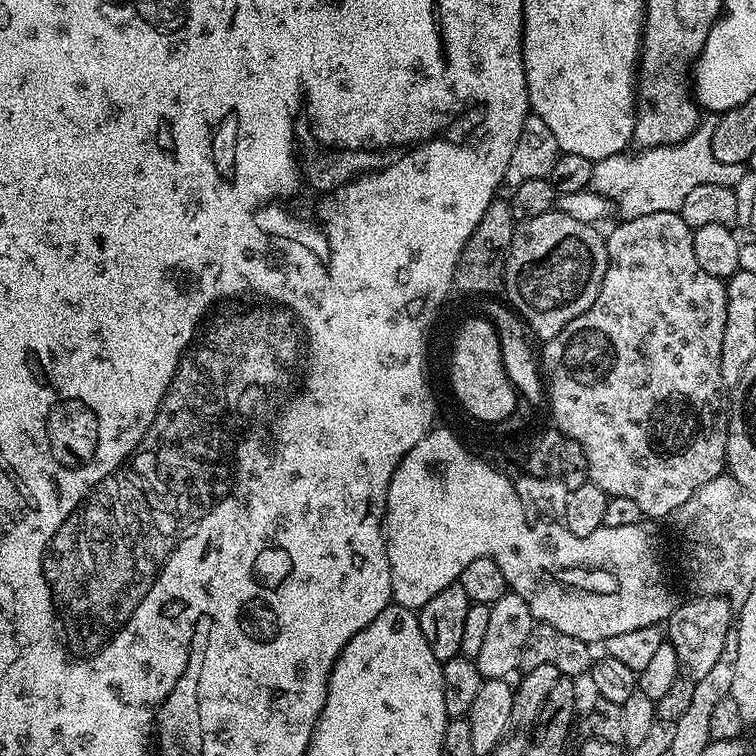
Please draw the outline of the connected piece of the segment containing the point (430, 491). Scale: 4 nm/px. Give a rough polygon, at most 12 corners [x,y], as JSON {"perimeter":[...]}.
{"perimeter":[[448,432],[390,478],[413,610],[485,556],[533,621],[599,645],[673,610],[643,523],[548,536]]}

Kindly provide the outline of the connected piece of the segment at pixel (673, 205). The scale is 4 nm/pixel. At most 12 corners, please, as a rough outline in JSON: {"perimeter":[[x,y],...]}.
{"perimeter":[[709,127],[682,142],[602,158],[591,191],[621,217],[679,212],[697,186],[735,187],[742,163]]}

